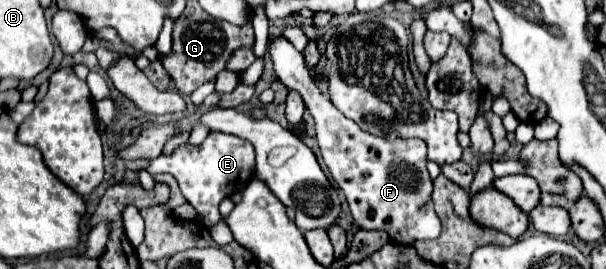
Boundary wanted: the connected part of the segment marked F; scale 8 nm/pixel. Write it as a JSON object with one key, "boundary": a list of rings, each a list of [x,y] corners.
{"boundary":[[[276,38],[270,46],[270,56],[274,62],[274,70],[280,78],[280,82],[286,88],[294,88],[302,94],[314,122],[316,122],[316,134],[318,134],[318,144],[320,144],[320,152],[322,158],[334,178],[334,182],[340,186],[340,190],[344,192],[352,218],[354,222],[362,228],[362,230],[384,230],[388,232],[390,240],[396,244],[414,244],[416,240],[432,240],[440,236],[442,224],[434,212],[434,204],[432,204],[432,178],[426,170],[426,142],[422,142],[420,138],[380,138],[374,136],[370,132],[364,132],[356,126],[356,122],[352,122],[350,118],[346,118],[332,102],[330,98],[320,90],[320,86],[316,84],[316,80],[312,78],[302,52],[298,52],[286,38]]]}

